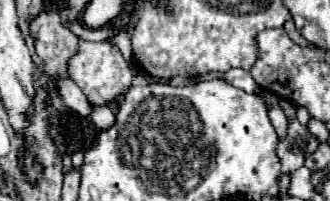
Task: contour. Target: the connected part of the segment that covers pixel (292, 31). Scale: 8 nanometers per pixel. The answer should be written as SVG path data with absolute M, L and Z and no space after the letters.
M293 20L286 21L283 27L286 29L288 37L290 37L294 43L298 43L298 45L304 45L304 47L314 47L314 45L312 45L312 43L308 43L304 37L300 37L300 33L298 33L298 31L296 31L296 27L294 27Z

